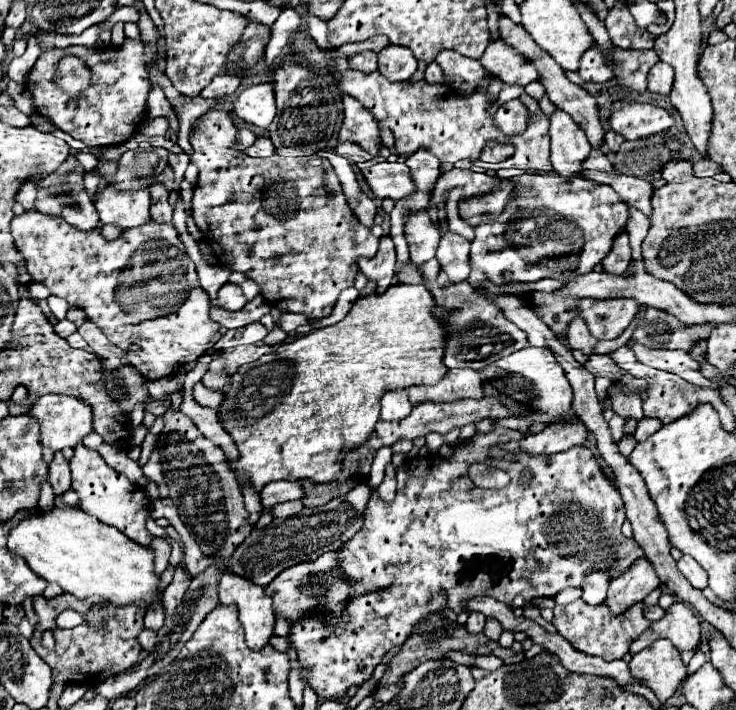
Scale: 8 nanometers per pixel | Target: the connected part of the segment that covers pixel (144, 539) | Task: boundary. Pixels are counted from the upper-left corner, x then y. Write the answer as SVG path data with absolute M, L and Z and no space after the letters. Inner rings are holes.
M83 443L75 445L73 451L75 451L75 455L71 459L71 473L73 473L71 489L77 491L81 497L81 509L85 513L99 517L99 521L117 527L131 541L135 541L143 547L151 547L153 535L145 527L145 523L149 519L149 511L151 511L151 501L149 501L149 497L145 497L143 487L131 483L125 475L111 469L97 451L83 447ZM145 501L147 501L147 509L145 509Z

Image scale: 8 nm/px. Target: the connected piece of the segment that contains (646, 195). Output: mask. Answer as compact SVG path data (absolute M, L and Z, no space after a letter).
M593 171L593 181L611 185L623 197L623 201L627 201L627 205L639 209L641 213L647 213L647 209L651 207L651 197L655 193L655 185L643 177Z

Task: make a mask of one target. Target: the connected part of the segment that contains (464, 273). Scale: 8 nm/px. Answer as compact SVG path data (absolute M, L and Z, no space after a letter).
M447 231L441 237L439 249L437 249L437 259L451 283L461 283L461 281L469 279L469 273L471 273L469 249L471 249L471 243L461 235Z

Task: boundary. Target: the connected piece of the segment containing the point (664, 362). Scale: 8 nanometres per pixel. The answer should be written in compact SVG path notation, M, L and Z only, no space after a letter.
M629 345L635 355L645 363L645 365L655 365L657 369L675 373L693 385L711 385L713 381L701 373L699 361L695 361L687 351L669 351L669 349L647 349L645 345Z

